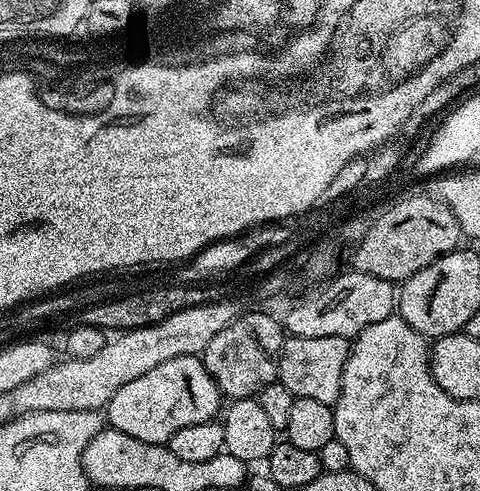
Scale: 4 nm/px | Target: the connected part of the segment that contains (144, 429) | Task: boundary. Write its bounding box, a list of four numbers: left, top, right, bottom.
[106,355,222,445]

